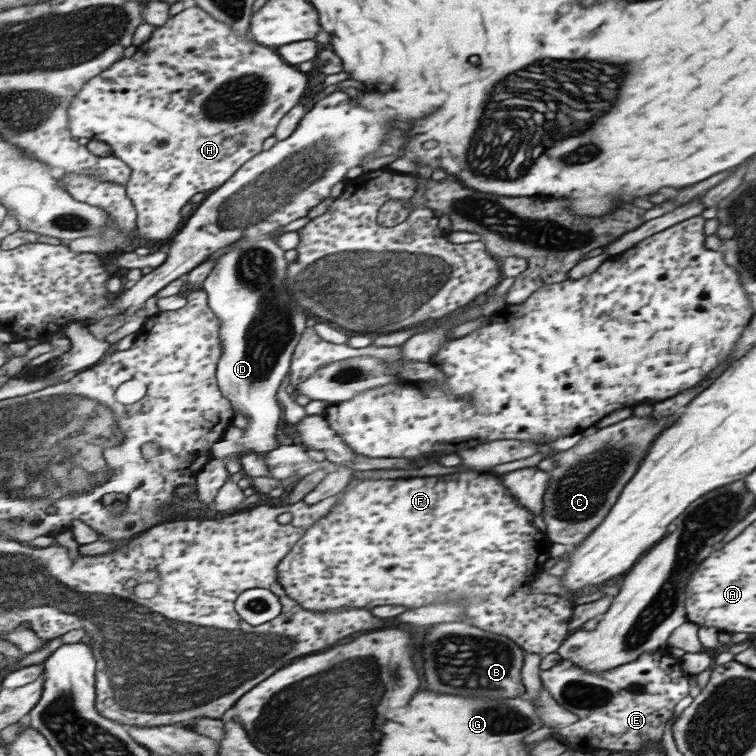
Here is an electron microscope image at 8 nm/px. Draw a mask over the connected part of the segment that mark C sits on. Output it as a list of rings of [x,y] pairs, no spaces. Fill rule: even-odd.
[[[630,416],[611,426],[597,429],[591,436],[581,438],[575,444],[575,450],[569,448],[565,452],[555,452],[551,460],[557,466],[547,471],[549,481],[545,485],[542,502],[542,519],[550,542],[566,546],[583,542],[617,502],[622,488],[633,478],[635,471],[638,470],[639,460],[643,460],[643,454],[649,450],[655,436],[667,426],[671,426],[673,420],[674,416],[663,420],[657,420],[653,416],[649,418]]]

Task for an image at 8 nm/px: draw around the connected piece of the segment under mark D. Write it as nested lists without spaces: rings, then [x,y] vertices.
[[[258,236],[243,237],[237,244],[239,246],[235,246],[217,259],[213,271],[202,286],[208,294],[215,315],[222,321],[223,354],[218,362],[219,388],[222,389],[223,396],[231,400],[236,412],[248,420],[240,439],[220,440],[214,446],[214,459],[264,454],[280,447],[277,432],[279,424],[284,422],[285,413],[282,404],[277,400],[277,390],[281,388],[287,374],[290,374],[294,347],[297,346],[305,328],[306,308],[300,305],[290,287],[290,262],[285,260],[285,252],[277,246],[277,242],[269,236]]]

